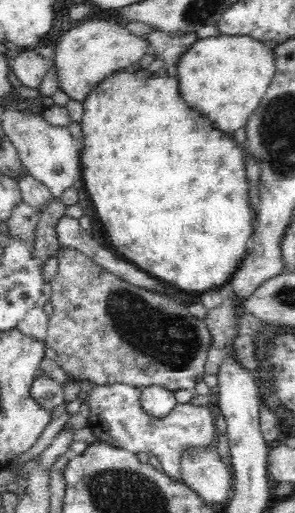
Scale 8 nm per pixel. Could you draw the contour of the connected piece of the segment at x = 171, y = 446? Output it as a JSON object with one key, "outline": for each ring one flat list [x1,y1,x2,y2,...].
{"outline":[[105,383,95,385,91,390,88,403,90,415,88,427,101,441,115,448,137,454,146,452,148,456,156,456,161,463,161,471,169,478,181,483,180,460,182,452,193,447,211,445,215,438,215,418,213,412,206,406,193,404,177,404,169,414,162,417,153,417,141,406,142,388,139,385,127,383]]}

